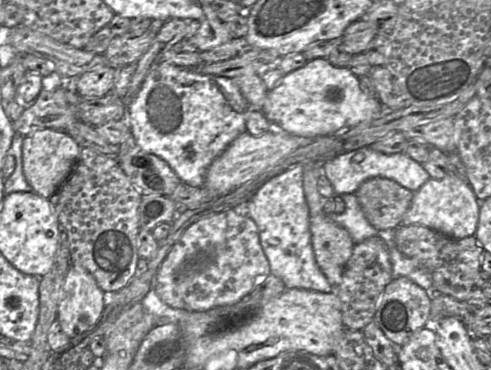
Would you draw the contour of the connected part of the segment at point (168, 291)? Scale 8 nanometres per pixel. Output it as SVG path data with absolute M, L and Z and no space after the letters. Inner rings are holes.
M229 208L188 226L162 261L153 289L168 306L188 311L207 311L234 305L249 296L260 279L270 274L270 265L260 244L256 223L239 208Z

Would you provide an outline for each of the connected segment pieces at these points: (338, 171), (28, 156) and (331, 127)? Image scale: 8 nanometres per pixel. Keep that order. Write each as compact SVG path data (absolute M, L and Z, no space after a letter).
M371 147L343 153L327 161L322 172L330 181L335 195L354 194L359 186L366 180L381 177L393 180L402 187L415 193L430 178L429 174L423 169L422 165L404 153L386 155L378 152Z
M39 129L24 136L22 144L22 166L24 176L33 191L41 197L50 198L73 171L81 147L65 131Z
M316 58L284 75L278 85L268 91L260 110L269 122L278 124L288 134L318 138L378 119L385 114L385 109L378 98L370 97L361 90L358 78L348 68L334 67L326 58Z

